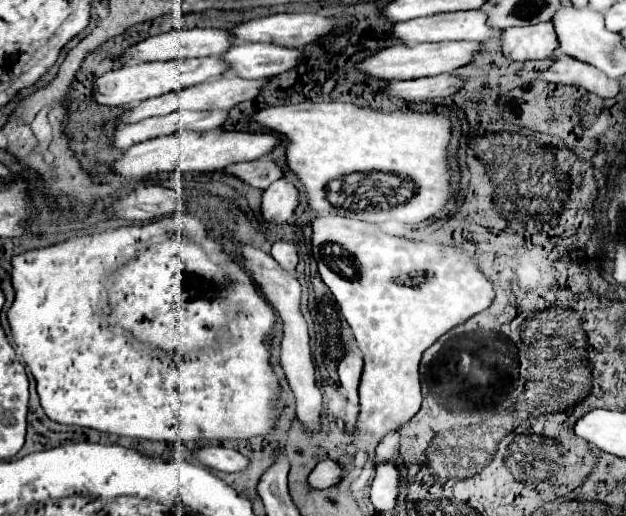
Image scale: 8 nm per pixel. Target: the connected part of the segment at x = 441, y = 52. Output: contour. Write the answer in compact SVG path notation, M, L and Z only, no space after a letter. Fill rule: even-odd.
M436 42L436 44L398 44L398 46L390 46L384 48L380 52L376 52L374 56L368 56L366 60L358 62L358 70L376 78L384 78L384 80L414 80L414 78L422 78L422 76L436 76L436 74L444 74L444 72L454 72L466 64L470 64L474 60L474 56L482 52L482 44L480 42Z

